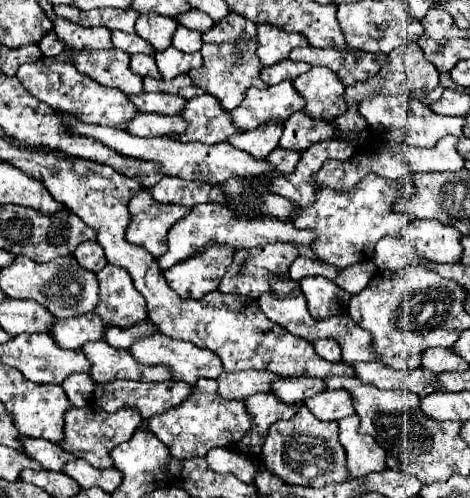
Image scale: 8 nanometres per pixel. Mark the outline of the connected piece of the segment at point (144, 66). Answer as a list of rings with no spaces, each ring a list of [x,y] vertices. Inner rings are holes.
[[[131,55],[131,69],[137,75],[141,75],[141,77],[145,77],[145,75],[149,75],[153,79],[159,79],[161,77],[159,71],[157,71],[155,57],[153,55]]]

